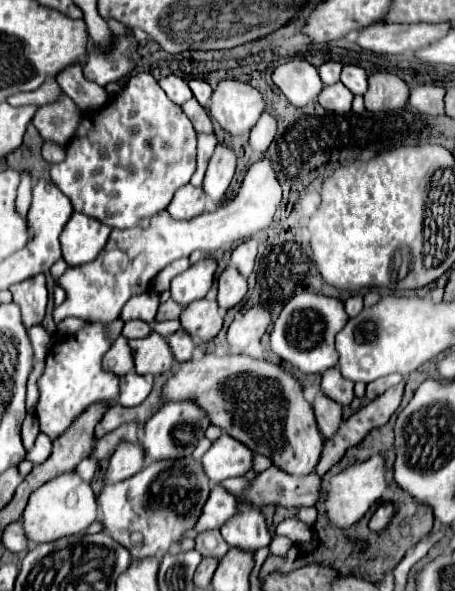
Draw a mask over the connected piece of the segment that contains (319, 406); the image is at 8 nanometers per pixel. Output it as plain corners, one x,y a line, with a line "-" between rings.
319,392
313,402
313,410
315,410
317,426
321,426
321,434
327,440
331,440
343,422
343,408

